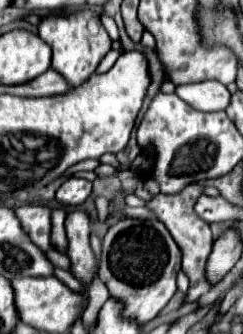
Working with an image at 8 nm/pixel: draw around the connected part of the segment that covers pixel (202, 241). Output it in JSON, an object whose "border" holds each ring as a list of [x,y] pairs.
{"border":[[[193,184],[193,186],[187,186],[181,194],[157,194],[149,200],[149,208],[155,212],[155,216],[169,228],[171,236],[175,238],[175,242],[179,244],[181,252],[183,252],[183,272],[189,276],[189,292],[185,296],[185,302],[193,302],[193,300],[199,300],[203,294],[207,294],[211,290],[211,284],[207,282],[207,274],[205,274],[205,264],[207,264],[207,258],[211,254],[211,242],[213,242],[213,236],[211,236],[211,228],[207,222],[203,222],[195,212],[193,212],[193,204],[195,200],[203,194],[205,186],[199,186],[199,184]]]}

